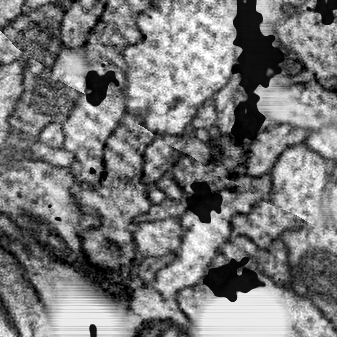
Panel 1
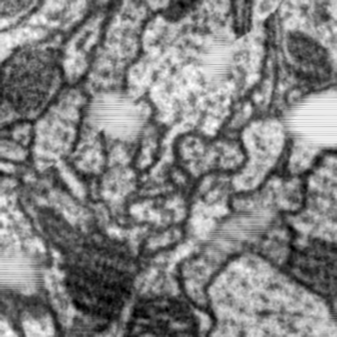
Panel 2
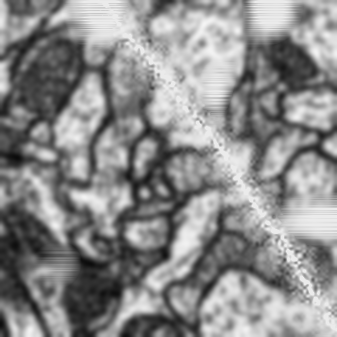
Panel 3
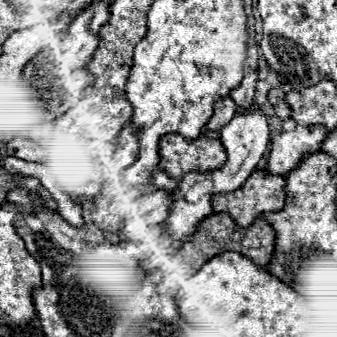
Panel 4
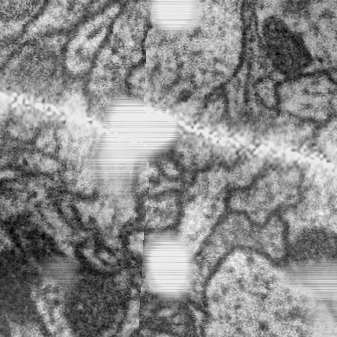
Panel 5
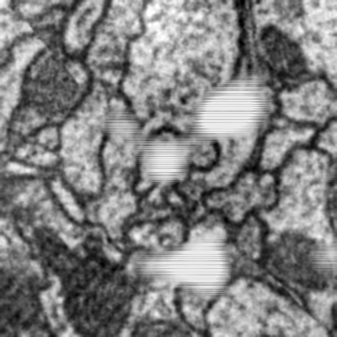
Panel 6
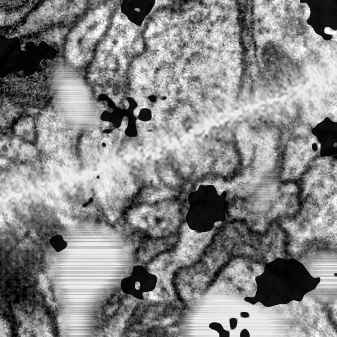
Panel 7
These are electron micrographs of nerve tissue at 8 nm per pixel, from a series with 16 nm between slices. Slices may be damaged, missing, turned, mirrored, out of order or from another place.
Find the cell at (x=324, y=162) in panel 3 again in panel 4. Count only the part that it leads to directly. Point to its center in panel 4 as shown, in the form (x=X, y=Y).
(x=308, y=257)

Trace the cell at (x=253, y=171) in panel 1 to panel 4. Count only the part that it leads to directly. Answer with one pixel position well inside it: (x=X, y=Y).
(x=287, y=149)

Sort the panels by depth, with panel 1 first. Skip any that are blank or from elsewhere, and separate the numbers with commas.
1, 3, 5, 7, 6, 2, 4

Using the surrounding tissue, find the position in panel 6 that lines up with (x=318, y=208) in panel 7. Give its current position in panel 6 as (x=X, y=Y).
(x=294, y=198)

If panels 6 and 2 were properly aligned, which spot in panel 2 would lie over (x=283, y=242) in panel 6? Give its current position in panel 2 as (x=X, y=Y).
(x=310, y=246)

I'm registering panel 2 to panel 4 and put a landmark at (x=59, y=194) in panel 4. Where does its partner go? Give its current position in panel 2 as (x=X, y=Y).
(x=67, y=173)

